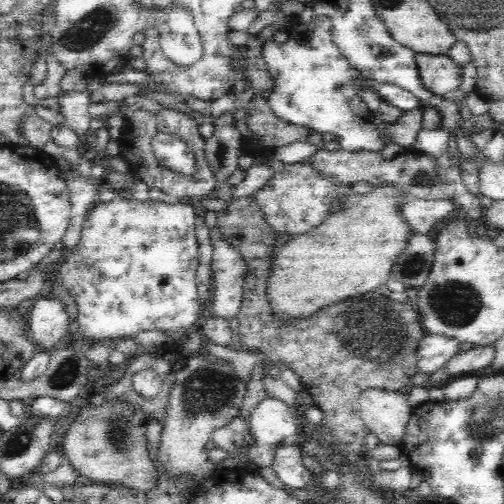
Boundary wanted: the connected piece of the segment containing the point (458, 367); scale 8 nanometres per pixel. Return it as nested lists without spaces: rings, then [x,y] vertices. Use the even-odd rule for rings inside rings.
[[[495,344],[480,348],[472,348],[467,352],[458,352],[452,356],[444,366],[445,371],[452,378],[461,378],[467,376],[469,372],[476,370],[484,370],[490,366],[490,362],[494,360]]]

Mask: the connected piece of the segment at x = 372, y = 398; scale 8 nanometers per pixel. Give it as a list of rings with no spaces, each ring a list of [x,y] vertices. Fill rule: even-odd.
[[[371,388],[360,395],[359,411],[364,424],[384,444],[399,444],[405,436],[405,426],[411,417],[412,407],[406,400],[405,391],[387,391]]]

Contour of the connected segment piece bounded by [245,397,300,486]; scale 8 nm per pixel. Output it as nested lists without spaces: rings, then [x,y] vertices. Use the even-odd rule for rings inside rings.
[[[264,398],[253,408],[245,425],[253,440],[256,440],[256,462],[258,473],[268,482],[279,486],[280,481],[272,468],[275,452],[284,445],[284,440],[299,432],[298,420],[293,407],[275,398]]]

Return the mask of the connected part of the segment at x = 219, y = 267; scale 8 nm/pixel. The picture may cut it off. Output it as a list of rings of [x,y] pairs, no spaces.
[[[217,227],[210,229],[210,241],[213,245],[213,260],[211,270],[213,273],[212,296],[207,307],[208,316],[232,320],[239,313],[243,305],[243,291],[245,290],[245,276],[247,274],[247,262],[225,239],[221,230]]]

